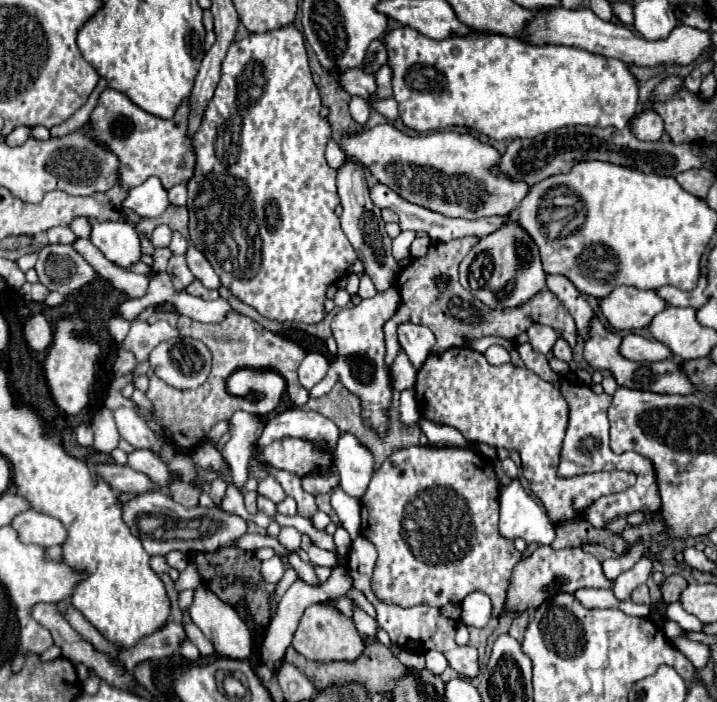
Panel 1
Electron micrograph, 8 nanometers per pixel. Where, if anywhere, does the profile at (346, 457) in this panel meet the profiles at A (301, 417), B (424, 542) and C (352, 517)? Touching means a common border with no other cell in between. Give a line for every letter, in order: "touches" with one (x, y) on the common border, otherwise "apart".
A: touches (337, 441)
B: touches (368, 485)
C: touches (348, 493)

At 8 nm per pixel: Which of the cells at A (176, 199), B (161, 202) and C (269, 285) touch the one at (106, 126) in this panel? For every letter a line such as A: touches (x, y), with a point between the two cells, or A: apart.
A: touches (176, 185)
B: touches (150, 177)
C: touches (196, 159)

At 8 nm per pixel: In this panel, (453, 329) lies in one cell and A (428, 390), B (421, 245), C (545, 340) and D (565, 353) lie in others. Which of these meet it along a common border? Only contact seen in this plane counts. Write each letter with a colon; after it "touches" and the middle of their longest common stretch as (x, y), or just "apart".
A: touches (446, 350)
B: touches (425, 252)
C: touches (545, 325)
D: touches (566, 340)

